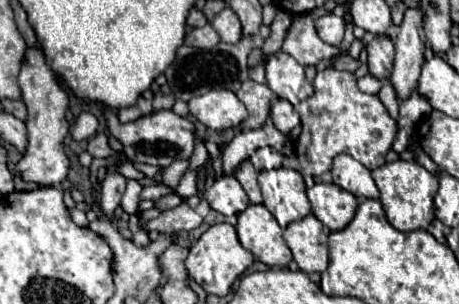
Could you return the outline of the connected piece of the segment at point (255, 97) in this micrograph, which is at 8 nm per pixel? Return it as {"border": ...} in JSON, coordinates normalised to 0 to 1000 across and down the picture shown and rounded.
{"border":[[[542,260],[525,280],[525,293],[516,299],[516,319],[542,365],[542,385],[516,424],[521,431],[569,424],[586,385],[586,339],[590,339],[595,299],[582,280],[569,280]]]}

